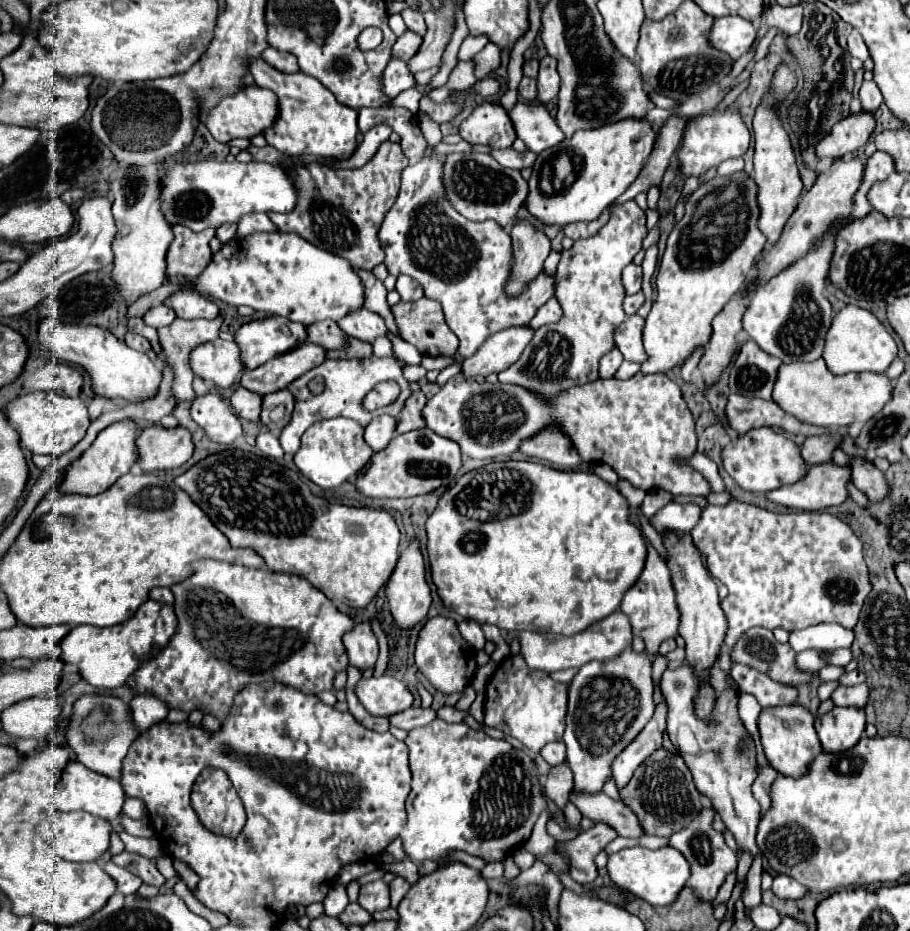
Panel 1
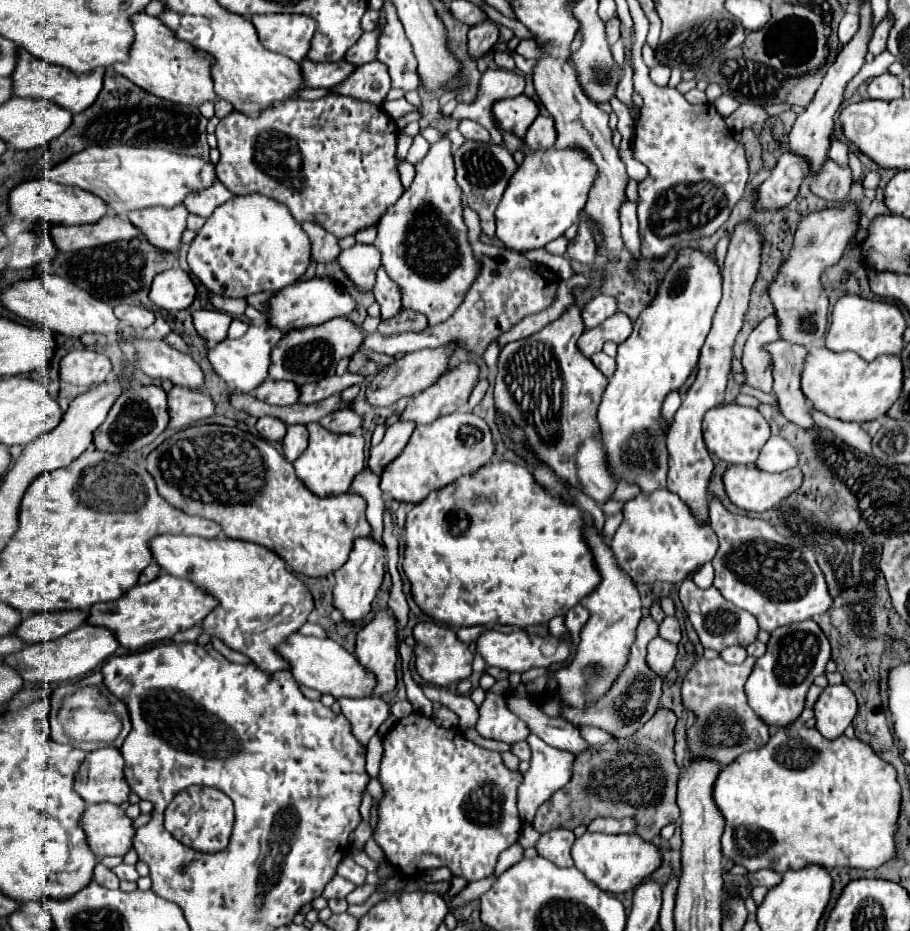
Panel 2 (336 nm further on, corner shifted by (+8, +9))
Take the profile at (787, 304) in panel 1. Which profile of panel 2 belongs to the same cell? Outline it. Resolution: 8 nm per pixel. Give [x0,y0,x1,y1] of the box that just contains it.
[769,203,857,345]

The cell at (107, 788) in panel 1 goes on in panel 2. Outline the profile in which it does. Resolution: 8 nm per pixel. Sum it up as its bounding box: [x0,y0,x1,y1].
[75,747,131,805]

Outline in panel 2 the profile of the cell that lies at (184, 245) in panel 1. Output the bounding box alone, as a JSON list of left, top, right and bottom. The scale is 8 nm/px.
[127,205,189,253]

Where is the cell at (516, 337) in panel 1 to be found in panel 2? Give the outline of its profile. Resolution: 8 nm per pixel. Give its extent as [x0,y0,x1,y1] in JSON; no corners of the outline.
[399,363,479,425]

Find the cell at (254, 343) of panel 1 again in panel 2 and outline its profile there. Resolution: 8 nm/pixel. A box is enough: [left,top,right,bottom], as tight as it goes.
[267,275,355,333]

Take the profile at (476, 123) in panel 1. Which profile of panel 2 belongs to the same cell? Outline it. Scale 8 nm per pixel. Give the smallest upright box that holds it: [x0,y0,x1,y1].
[493,95,539,139]

